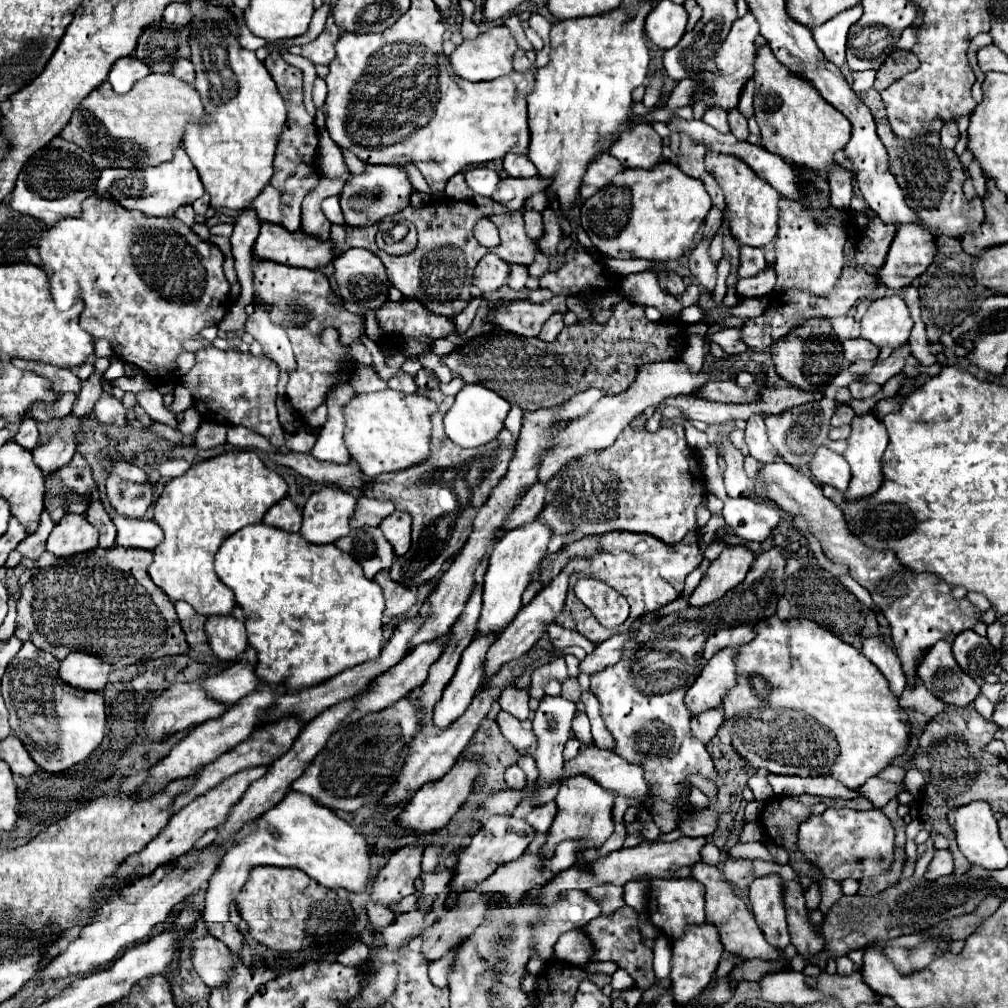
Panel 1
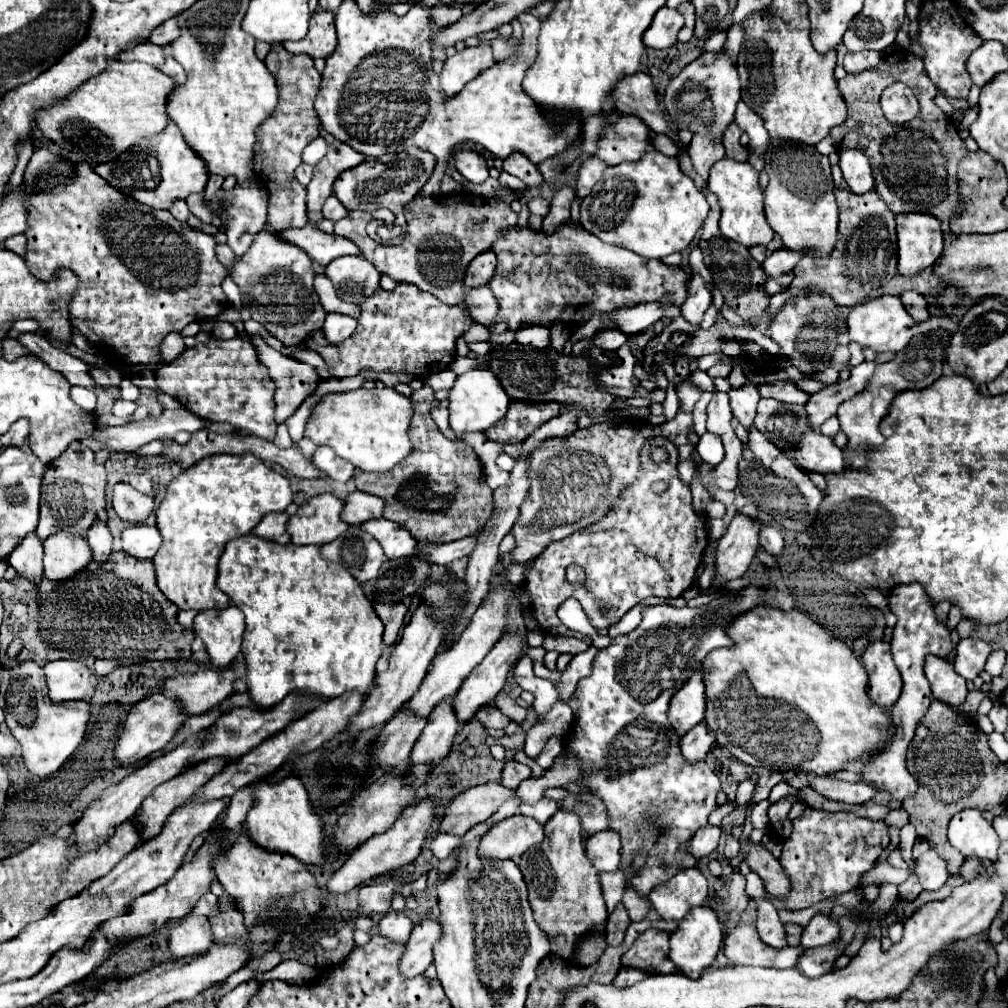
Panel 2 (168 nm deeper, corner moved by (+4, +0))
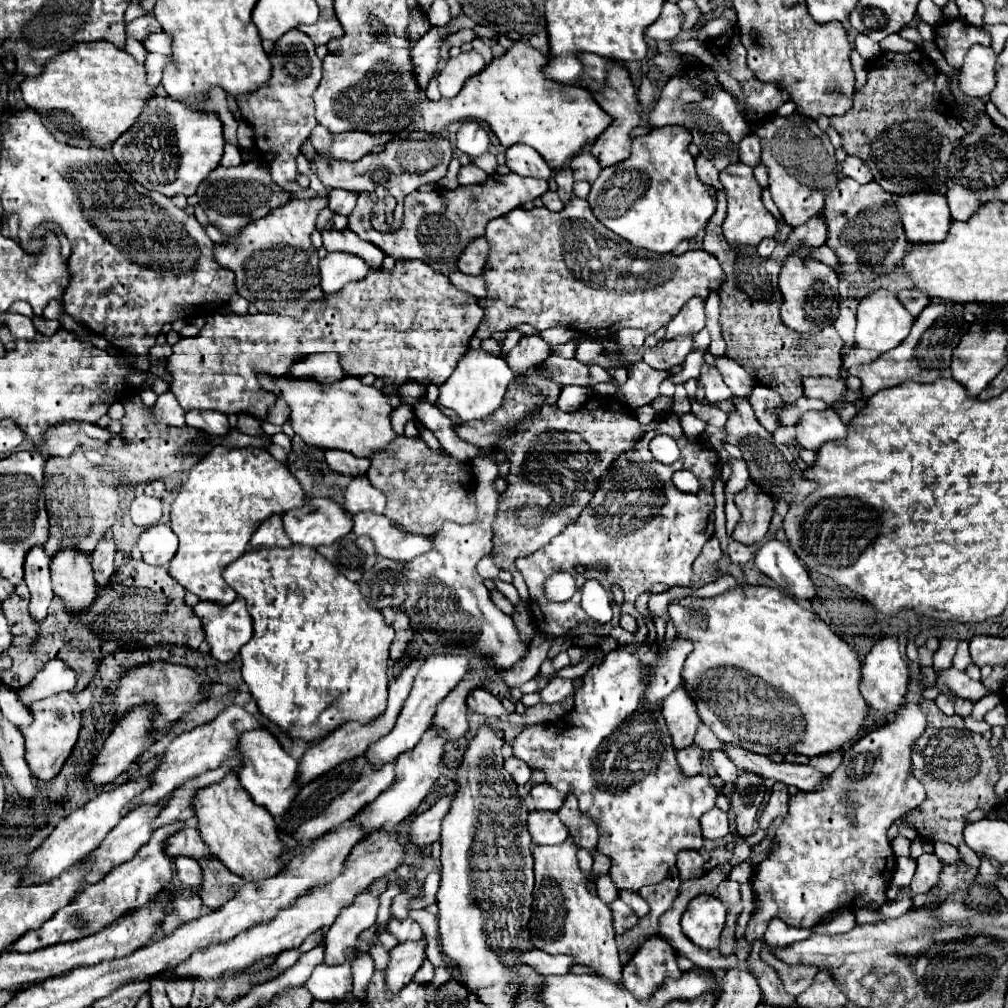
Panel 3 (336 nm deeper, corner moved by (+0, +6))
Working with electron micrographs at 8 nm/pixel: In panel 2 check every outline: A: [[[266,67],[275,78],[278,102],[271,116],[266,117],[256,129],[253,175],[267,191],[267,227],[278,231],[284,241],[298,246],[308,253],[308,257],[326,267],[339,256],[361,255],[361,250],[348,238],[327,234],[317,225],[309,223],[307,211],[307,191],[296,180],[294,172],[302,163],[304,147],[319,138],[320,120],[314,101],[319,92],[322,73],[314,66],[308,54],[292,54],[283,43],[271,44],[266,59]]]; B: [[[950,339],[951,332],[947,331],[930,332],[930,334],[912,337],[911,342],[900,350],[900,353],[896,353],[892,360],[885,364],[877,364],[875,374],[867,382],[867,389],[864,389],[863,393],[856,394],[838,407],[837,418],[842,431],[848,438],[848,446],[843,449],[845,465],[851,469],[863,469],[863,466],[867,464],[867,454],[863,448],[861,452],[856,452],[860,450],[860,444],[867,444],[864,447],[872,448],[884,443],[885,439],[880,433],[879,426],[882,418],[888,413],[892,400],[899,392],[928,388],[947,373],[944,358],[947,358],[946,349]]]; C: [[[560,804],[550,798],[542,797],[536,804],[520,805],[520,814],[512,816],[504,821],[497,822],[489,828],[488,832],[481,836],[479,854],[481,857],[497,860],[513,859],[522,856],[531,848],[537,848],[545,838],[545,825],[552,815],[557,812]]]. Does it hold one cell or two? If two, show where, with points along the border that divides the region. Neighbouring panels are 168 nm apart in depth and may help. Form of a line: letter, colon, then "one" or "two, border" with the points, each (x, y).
A: two, border (309, 223), (301, 227), (283, 229), (279, 233)
B: one
C: two, border (521, 814), (534, 817), (544, 825)

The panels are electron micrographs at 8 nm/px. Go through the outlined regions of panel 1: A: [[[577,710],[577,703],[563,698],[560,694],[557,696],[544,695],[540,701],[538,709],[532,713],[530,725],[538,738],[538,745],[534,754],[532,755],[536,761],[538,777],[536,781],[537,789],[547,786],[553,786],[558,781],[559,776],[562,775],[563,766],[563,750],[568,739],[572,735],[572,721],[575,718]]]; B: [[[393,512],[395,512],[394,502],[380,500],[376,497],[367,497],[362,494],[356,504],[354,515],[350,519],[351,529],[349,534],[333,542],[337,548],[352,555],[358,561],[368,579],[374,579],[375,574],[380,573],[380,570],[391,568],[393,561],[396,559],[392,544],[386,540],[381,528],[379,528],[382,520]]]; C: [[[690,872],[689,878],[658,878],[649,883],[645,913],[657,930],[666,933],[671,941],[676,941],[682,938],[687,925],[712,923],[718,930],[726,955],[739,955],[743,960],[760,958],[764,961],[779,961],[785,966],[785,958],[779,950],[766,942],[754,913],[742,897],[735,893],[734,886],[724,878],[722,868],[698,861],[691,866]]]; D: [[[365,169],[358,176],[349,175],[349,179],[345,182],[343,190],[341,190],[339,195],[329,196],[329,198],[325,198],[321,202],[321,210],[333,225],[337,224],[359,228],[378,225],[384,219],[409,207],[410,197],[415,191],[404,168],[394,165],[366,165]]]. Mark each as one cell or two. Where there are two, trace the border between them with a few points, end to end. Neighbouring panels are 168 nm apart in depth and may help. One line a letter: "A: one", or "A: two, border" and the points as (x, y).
A: one
B: two, border (378, 527), (363, 526), (351, 529)
C: two, border (691, 877), (704, 887), (705, 922)
D: two, border (339, 195), (339, 206), (345, 224)

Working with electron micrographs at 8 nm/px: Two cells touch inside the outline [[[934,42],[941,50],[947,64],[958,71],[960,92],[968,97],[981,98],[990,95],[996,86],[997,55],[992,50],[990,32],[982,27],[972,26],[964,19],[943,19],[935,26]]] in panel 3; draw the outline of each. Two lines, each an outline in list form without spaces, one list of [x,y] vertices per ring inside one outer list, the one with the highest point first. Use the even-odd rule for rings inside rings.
[[[943,19],[935,26],[934,42],[941,50],[947,64],[954,70],[961,70],[964,59],[975,44],[990,45],[991,36],[982,27],[972,26],[964,19]]]
[[[975,44],[958,71],[960,92],[968,97],[990,95],[996,86],[997,55],[990,45]]]

